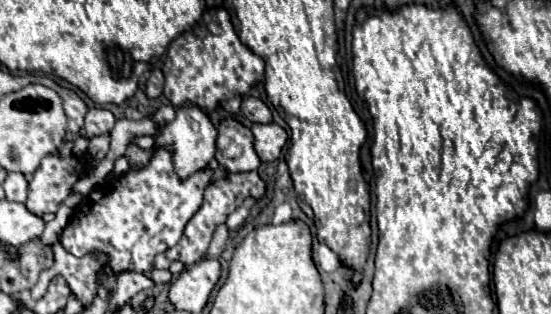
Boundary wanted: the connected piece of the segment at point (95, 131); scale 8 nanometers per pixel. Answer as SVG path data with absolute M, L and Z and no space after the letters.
M91 108L85 114L85 136L93 138L93 136L101 136L101 134L109 134L113 130L115 124L115 116L105 110L105 108Z

